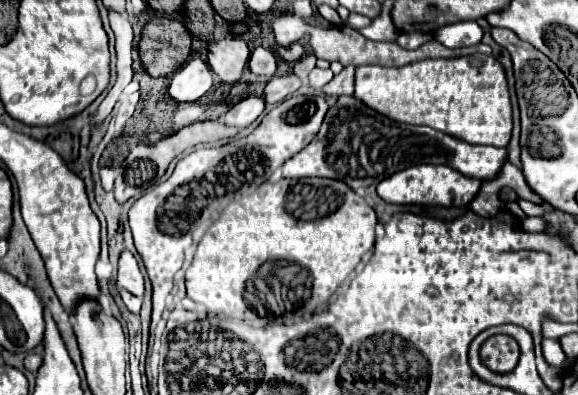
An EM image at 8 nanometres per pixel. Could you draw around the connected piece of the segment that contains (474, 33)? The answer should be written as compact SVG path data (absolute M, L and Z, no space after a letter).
M456 22L442 26L434 32L434 38L444 44L446 48L464 48L474 46L482 40L484 32L476 22Z

